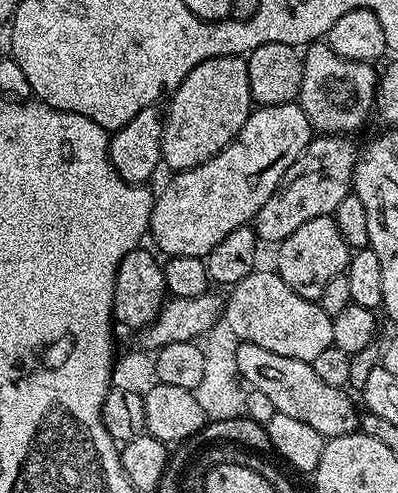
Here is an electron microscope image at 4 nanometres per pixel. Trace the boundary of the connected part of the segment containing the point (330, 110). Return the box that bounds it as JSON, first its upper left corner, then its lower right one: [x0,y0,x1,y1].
[297,42,377,134]

